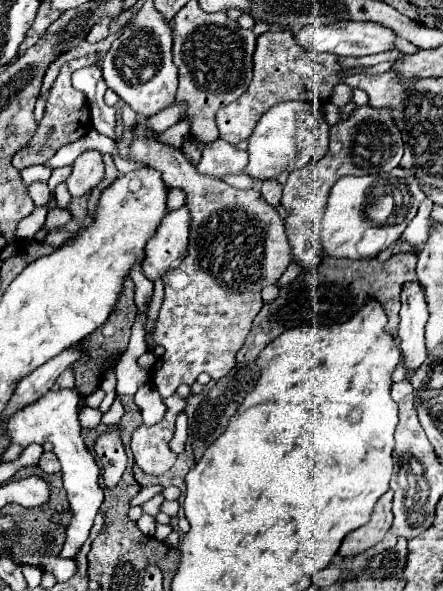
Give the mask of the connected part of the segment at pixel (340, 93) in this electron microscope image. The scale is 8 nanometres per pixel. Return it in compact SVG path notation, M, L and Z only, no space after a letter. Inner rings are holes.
M336 84L334 90L332 90L332 96L330 96L330 102L336 104L336 106L344 106L350 98L352 98L350 86L346 86L346 84Z

